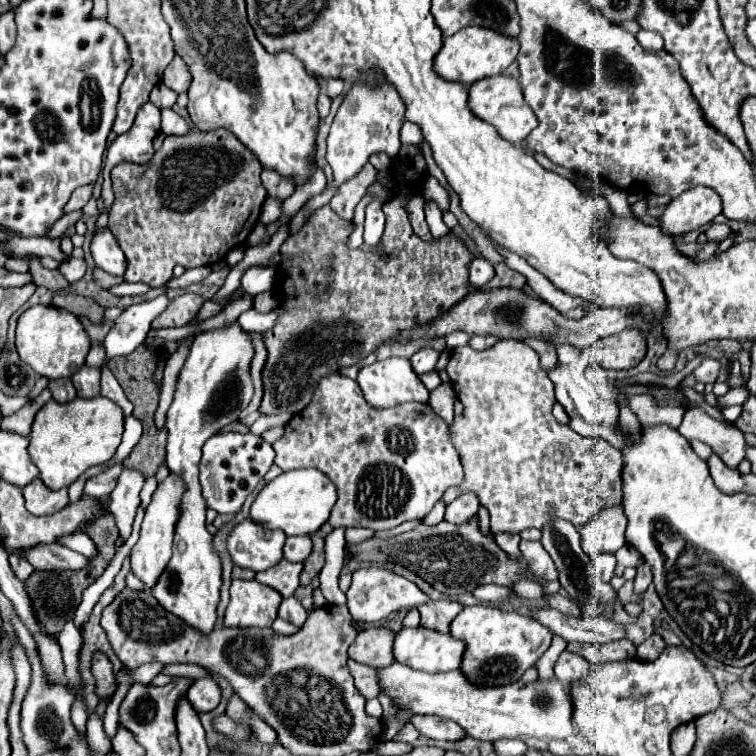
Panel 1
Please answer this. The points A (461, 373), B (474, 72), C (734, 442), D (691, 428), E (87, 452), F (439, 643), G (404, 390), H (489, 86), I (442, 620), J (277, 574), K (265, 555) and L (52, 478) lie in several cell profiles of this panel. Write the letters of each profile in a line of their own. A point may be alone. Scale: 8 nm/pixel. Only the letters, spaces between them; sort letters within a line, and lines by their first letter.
A
B
C D
E L
F
G
H
I
J
K

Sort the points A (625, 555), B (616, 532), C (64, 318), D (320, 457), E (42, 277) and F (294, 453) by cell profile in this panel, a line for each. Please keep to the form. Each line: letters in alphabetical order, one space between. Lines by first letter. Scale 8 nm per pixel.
A
B
C
D F
E

